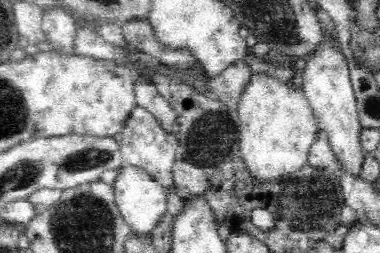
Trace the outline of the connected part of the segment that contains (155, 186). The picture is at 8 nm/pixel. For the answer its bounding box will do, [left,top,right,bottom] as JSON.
[112,162,167,235]

